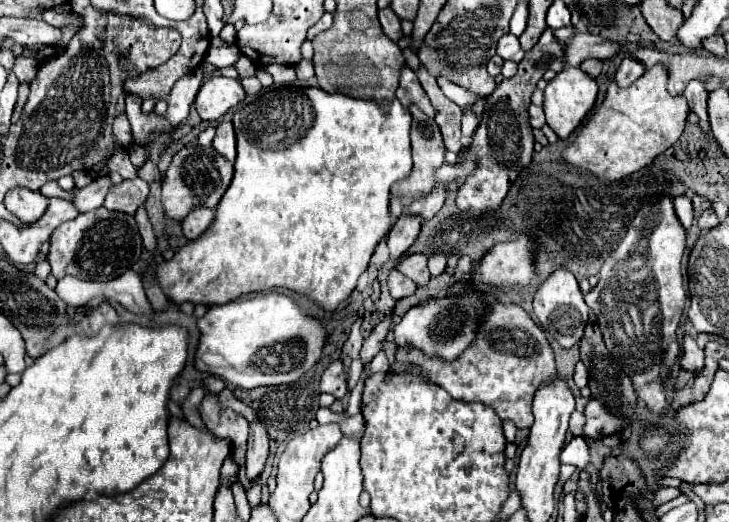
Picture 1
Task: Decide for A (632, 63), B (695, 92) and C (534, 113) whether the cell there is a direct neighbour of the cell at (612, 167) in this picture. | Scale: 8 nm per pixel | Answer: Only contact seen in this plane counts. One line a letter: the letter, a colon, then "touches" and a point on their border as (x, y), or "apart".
A: touches (631, 82)
B: touches (687, 102)
C: apart

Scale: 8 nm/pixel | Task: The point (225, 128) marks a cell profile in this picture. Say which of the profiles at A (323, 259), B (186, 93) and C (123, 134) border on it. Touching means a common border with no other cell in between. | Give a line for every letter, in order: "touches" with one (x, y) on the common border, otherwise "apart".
A: touches (235, 140)
B: apart
C: apart

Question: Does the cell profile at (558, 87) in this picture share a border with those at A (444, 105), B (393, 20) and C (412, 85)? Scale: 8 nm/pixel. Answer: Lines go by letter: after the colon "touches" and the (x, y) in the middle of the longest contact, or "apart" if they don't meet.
A: apart
B: apart
C: apart

